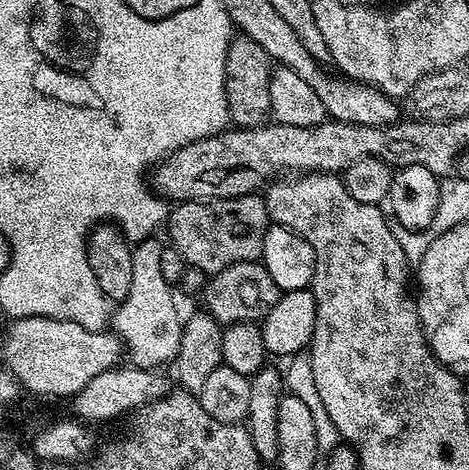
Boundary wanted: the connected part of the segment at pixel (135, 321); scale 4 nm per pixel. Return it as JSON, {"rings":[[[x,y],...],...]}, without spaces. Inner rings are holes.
{"rings":[[[152,236],[136,243],[132,247],[133,280],[129,287],[129,296],[118,303],[113,314],[113,333],[119,339],[134,366],[143,369],[158,369],[169,360],[174,361],[180,350],[182,319],[179,318],[174,289],[165,280],[161,271],[161,252],[164,245]]]}

